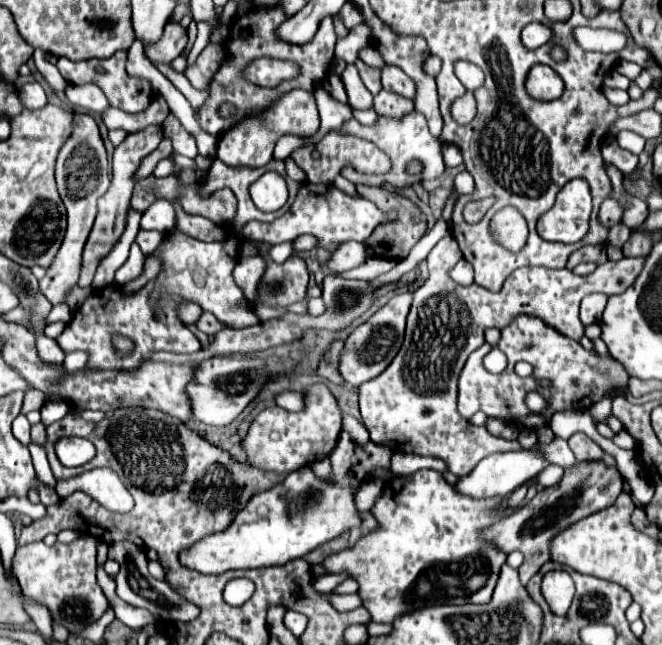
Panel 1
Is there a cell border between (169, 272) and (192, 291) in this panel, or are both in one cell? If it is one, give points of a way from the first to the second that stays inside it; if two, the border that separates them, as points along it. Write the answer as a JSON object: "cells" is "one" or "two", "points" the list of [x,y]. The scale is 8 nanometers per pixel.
{"cells":"one","points":[[181,279]]}

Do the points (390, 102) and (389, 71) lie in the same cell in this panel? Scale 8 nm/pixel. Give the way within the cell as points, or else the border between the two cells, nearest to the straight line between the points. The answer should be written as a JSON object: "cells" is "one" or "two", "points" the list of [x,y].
{"cells":"two","points":[[383,88],[394,93],[398,93],[399,96],[408,97],[408,99],[413,100]]}

